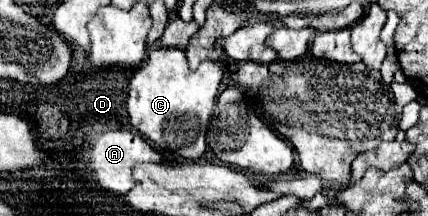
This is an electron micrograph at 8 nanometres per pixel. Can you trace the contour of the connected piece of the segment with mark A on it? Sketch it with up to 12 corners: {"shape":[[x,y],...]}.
{"shape":[[106,132],[92,146],[96,182],[126,194],[132,168],[170,162],[140,134]]}

